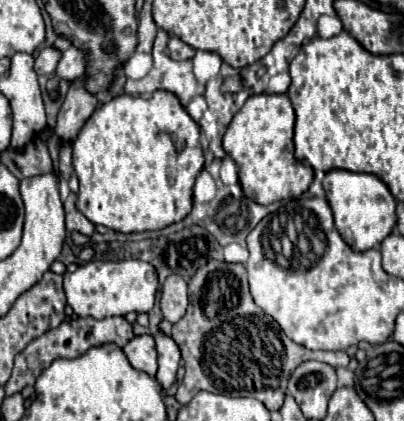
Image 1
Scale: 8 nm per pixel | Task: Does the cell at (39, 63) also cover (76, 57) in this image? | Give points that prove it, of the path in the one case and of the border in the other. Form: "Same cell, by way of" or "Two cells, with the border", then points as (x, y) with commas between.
Two cells, with the border (54, 76), (57, 61), (60, 60), (61, 52)

